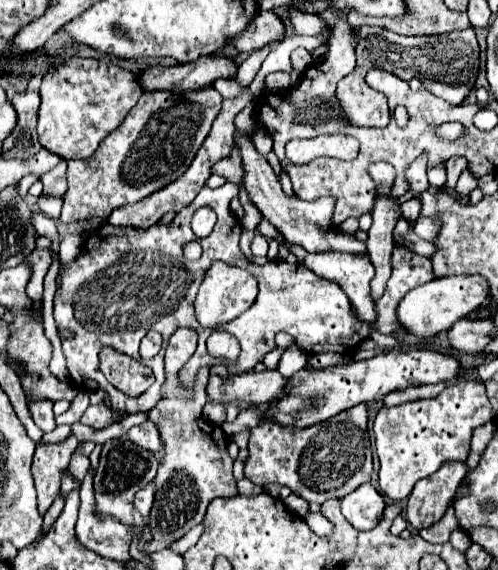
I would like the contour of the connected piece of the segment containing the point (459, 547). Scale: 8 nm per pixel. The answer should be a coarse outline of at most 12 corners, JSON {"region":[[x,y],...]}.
{"region":[[457,531],[449,539],[455,550],[465,553],[472,544],[468,536]]}

